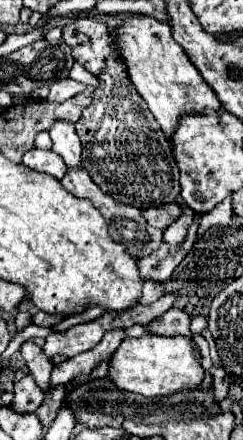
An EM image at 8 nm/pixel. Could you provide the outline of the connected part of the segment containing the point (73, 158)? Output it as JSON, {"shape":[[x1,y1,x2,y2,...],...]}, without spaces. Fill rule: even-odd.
{"shape":[[55,120,51,130,51,140,53,140,53,152,57,152,67,166,81,164,81,140,75,132,75,124,69,120]]}

